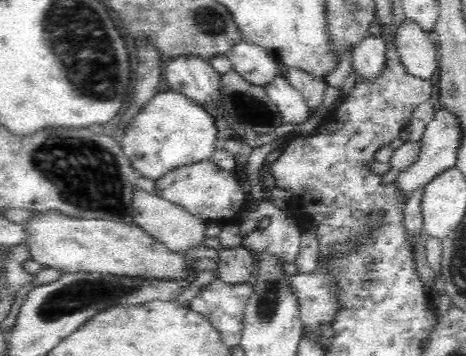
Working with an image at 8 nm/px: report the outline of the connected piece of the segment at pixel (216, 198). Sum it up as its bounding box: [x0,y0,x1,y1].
[155,159,247,223]

